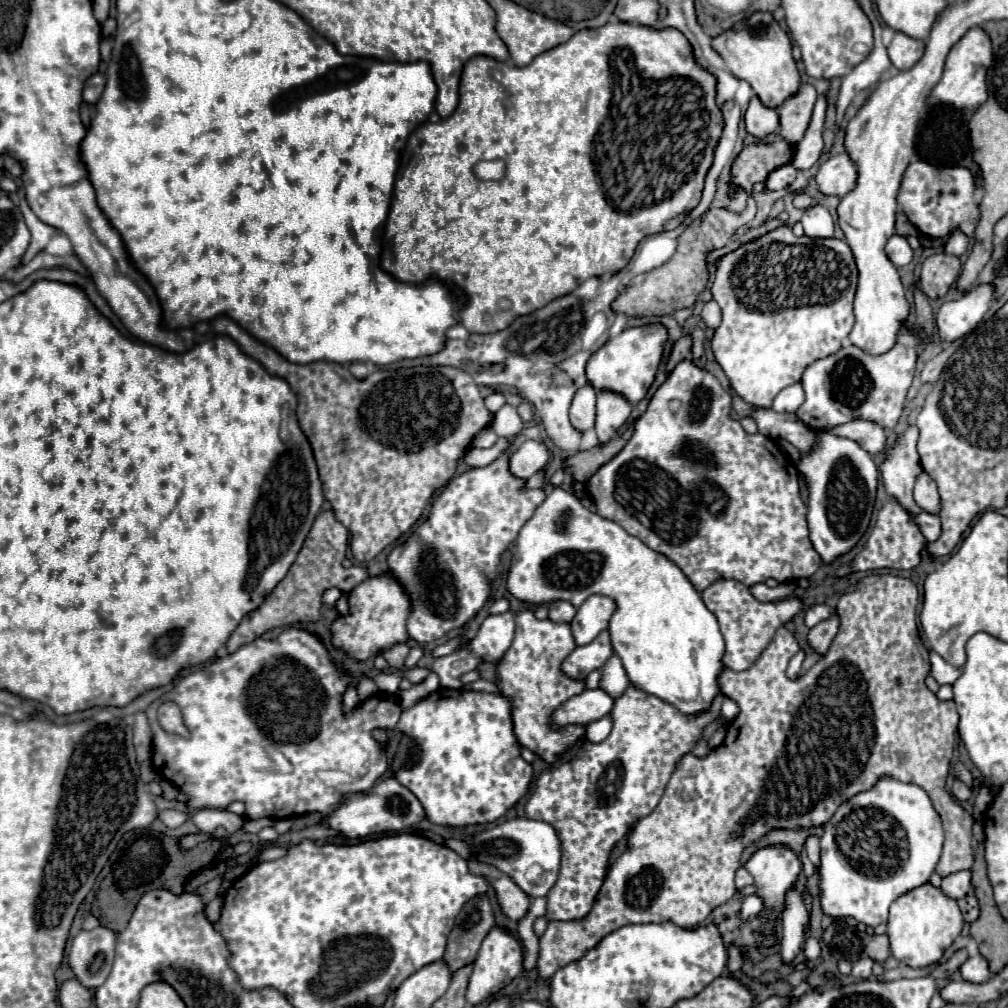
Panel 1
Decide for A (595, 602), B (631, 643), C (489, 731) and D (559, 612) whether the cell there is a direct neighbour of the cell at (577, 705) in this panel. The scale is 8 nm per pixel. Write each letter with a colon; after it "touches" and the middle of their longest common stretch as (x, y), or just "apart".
A: apart
B: apart
C: apart
D: apart

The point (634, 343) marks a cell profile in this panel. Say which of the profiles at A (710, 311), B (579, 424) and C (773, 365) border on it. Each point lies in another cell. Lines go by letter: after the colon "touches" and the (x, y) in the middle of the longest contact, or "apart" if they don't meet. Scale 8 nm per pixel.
A: apart
B: touches (592, 387)
C: apart

